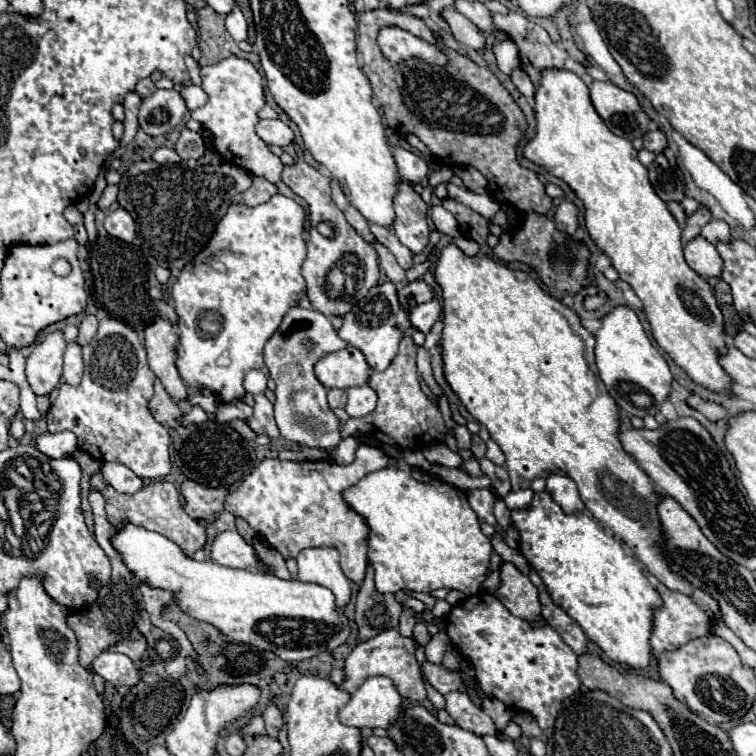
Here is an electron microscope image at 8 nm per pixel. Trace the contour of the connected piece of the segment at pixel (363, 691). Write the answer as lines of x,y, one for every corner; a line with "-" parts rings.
370,677
340,709
338,719
356,729
388,727
398,717
400,705
402,697
388,677

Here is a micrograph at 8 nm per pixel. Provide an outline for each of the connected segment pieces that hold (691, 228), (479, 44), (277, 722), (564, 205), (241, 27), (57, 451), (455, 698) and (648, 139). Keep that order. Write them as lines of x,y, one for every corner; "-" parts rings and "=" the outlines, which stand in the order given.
700,207
694,215
690,215
688,221
686,221
686,227
684,227
684,231
682,231
682,245
690,243
694,237
698,237
698,235
700,235
700,229
702,229
710,219
712,219
712,215
710,215
710,211
708,211
706,207
=
446,7
442,9
442,19
450,25
450,31
454,35
454,39
470,49
482,49
484,47
484,35
482,31
468,21
466,17
462,17
454,7
=
268,705
264,711
262,711
262,717
264,717
264,723
266,723
266,733
270,737
278,737
278,731
282,727
282,715
280,715
280,709
274,707
274,705
=
562,201
554,213
554,223
556,223
556,229
562,231
562,233
568,233
572,235
576,229
578,229
578,211
576,207
570,203
570,201
=
234,7
224,17
224,21
226,21
226,29
228,29
228,33
232,35
234,41
244,41
246,39
246,19
244,19
240,7
=
62,431
62,433
44,433
36,439
36,449
44,455
48,455
50,459
62,459
62,457
70,457
78,445
76,445
76,437
70,431
=
452,691
444,695
444,699
446,699
446,711
450,713
452,719
456,719
456,725
476,735
496,735
492,719
480,707
476,707
466,693
=
660,129
646,131
644,137
642,137
642,141
644,141
644,149
648,149
648,151
652,151
656,155
666,149
666,137
664,137
664,133

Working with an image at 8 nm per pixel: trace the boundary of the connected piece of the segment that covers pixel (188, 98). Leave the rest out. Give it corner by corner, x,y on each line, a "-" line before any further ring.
196,85
184,87
184,89
182,89
182,97
184,97
186,107
188,107
190,111
194,111
194,109
198,109
198,107
202,107
202,105
206,103
206,93
204,93
200,87
196,87

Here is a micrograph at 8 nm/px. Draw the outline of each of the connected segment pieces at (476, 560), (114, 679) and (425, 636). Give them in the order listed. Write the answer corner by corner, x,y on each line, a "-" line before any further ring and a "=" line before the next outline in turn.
386,467
366,475
356,485
342,491
346,505
364,517
368,525
368,563
374,567
378,593
430,593
440,587
474,595
480,591
482,581
488,577
488,563
492,545
480,531
478,515
470,509
466,493
440,481
438,477
412,469
412,467
=
104,651
92,661
92,671
104,677
112,685
126,685
132,687
140,681
138,667
122,653
114,651
=
417,622
414,626
412,637
417,643
420,643
420,645
424,647
431,639
427,626
421,622

